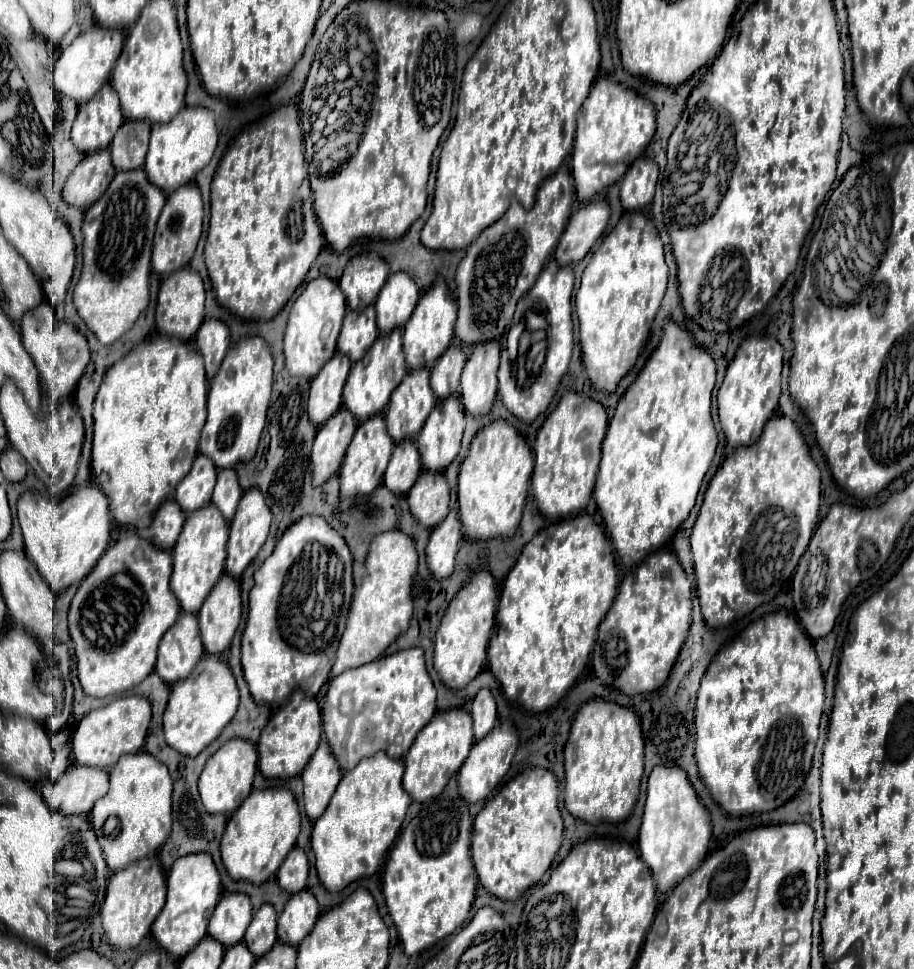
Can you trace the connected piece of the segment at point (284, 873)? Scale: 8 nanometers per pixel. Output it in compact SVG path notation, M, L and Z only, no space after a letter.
M294 848L284 864L280 866L276 880L280 884L282 890L286 892L300 892L300 888L306 888L306 880L308 880L308 858L304 854L302 848Z

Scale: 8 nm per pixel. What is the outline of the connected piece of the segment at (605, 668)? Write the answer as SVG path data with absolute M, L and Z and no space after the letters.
M658 550L635 570L621 581L592 652L598 680L626 696L650 694L664 686L686 640L692 612L692 584L672 552Z

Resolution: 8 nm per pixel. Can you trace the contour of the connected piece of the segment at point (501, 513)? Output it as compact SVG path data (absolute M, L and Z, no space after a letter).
M496 420L474 436L458 476L458 512L468 540L514 536L526 504L532 466L530 448L508 422Z

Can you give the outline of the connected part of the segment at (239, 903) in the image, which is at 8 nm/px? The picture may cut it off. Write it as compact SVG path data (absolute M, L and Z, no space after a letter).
M224 894L218 902L210 924L208 934L224 948L244 940L244 932L252 920L252 904L246 894Z

